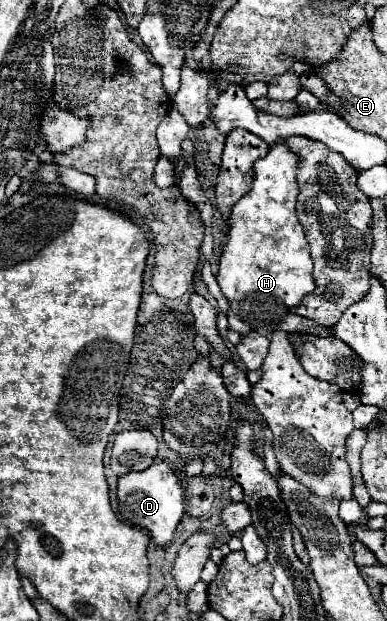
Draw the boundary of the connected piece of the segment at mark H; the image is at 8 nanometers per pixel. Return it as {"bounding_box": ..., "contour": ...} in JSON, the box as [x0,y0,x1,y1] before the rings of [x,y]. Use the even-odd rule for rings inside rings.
{"bounding_box":[215,140,315,336],"contour":[[[283,140],[275,142],[269,148],[267,156],[259,158],[259,162],[255,162],[255,166],[253,166],[255,176],[253,176],[249,192],[231,208],[231,216],[227,222],[229,230],[225,236],[223,252],[219,258],[219,270],[217,270],[215,278],[221,286],[221,292],[229,300],[229,310],[227,310],[229,328],[239,332],[241,336],[247,336],[249,330],[255,330],[261,336],[267,336],[269,332],[279,330],[281,320],[289,312],[295,314],[293,308],[297,306],[297,302],[315,290],[315,282],[311,276],[313,262],[309,256],[309,246],[307,246],[303,228],[295,214],[297,166],[299,166],[299,156],[295,152],[291,152]]]}

